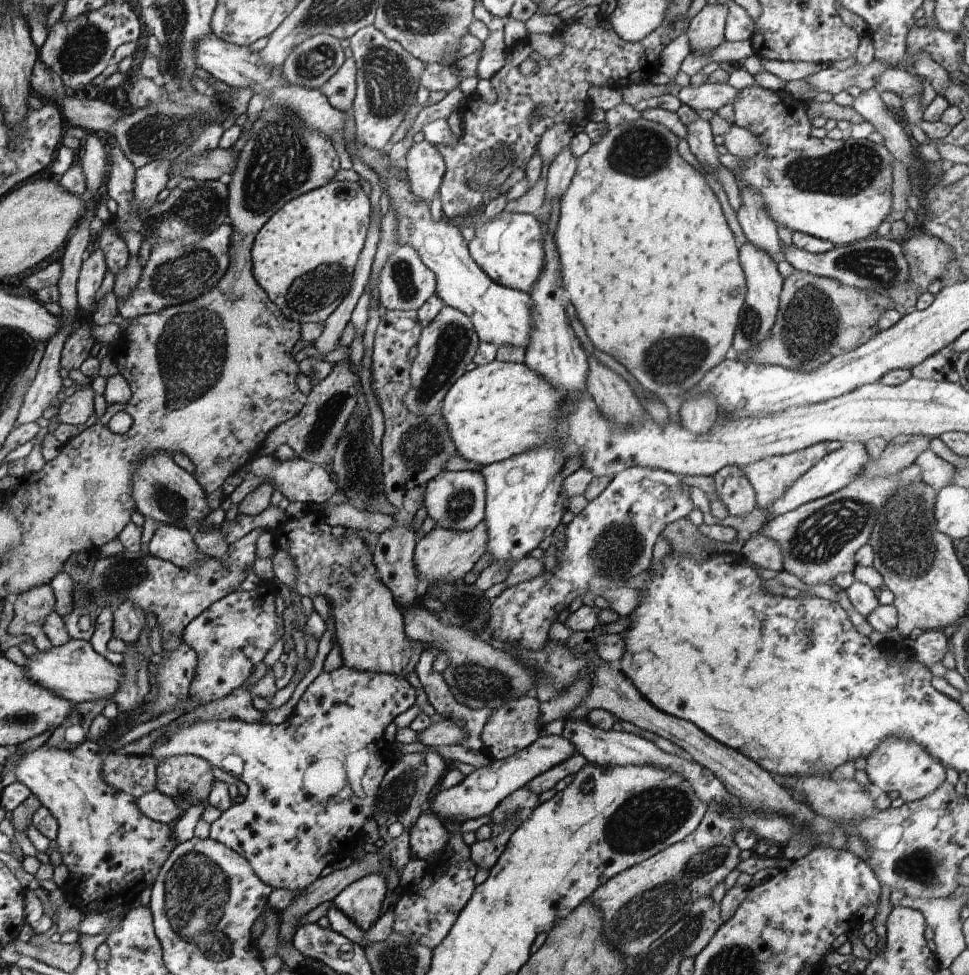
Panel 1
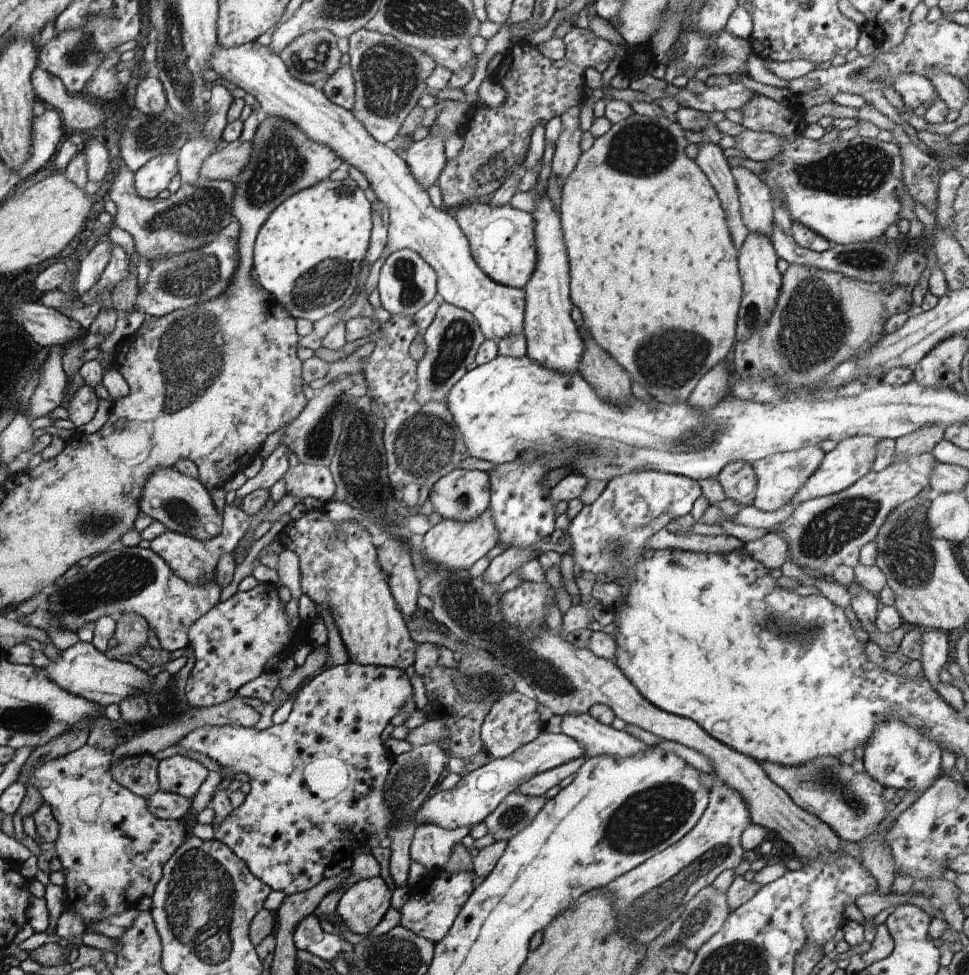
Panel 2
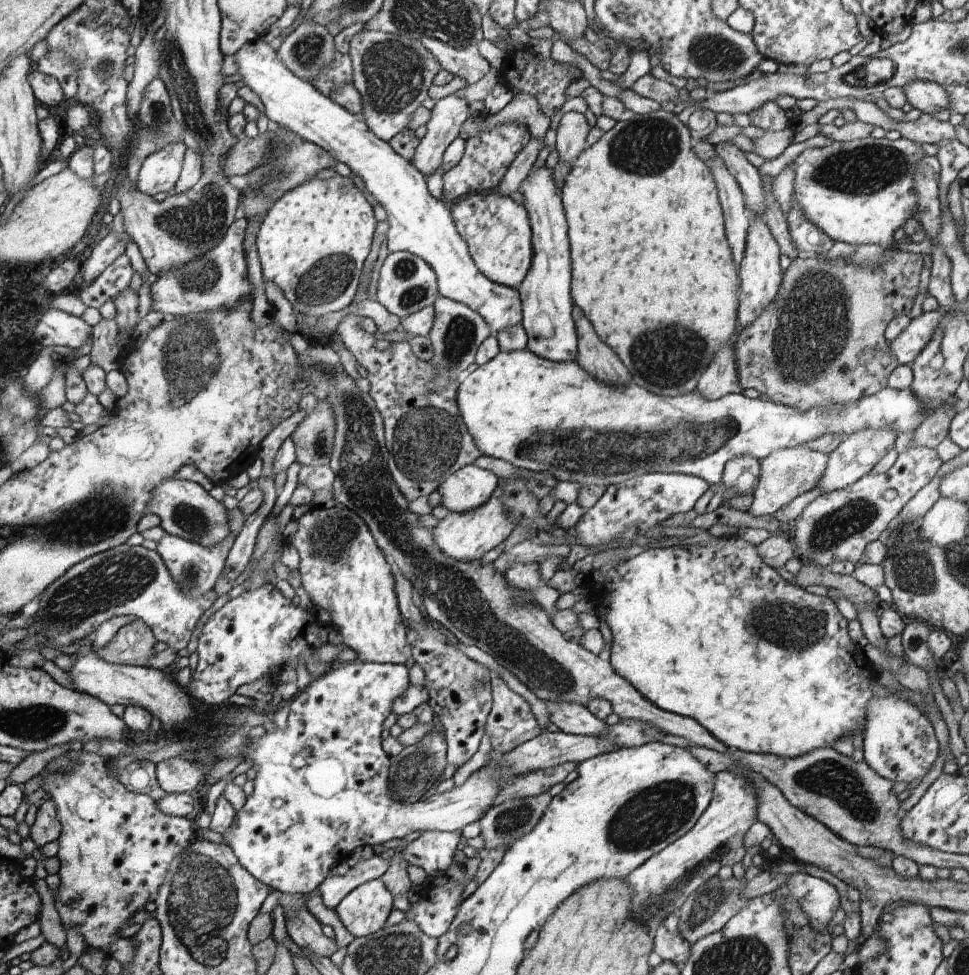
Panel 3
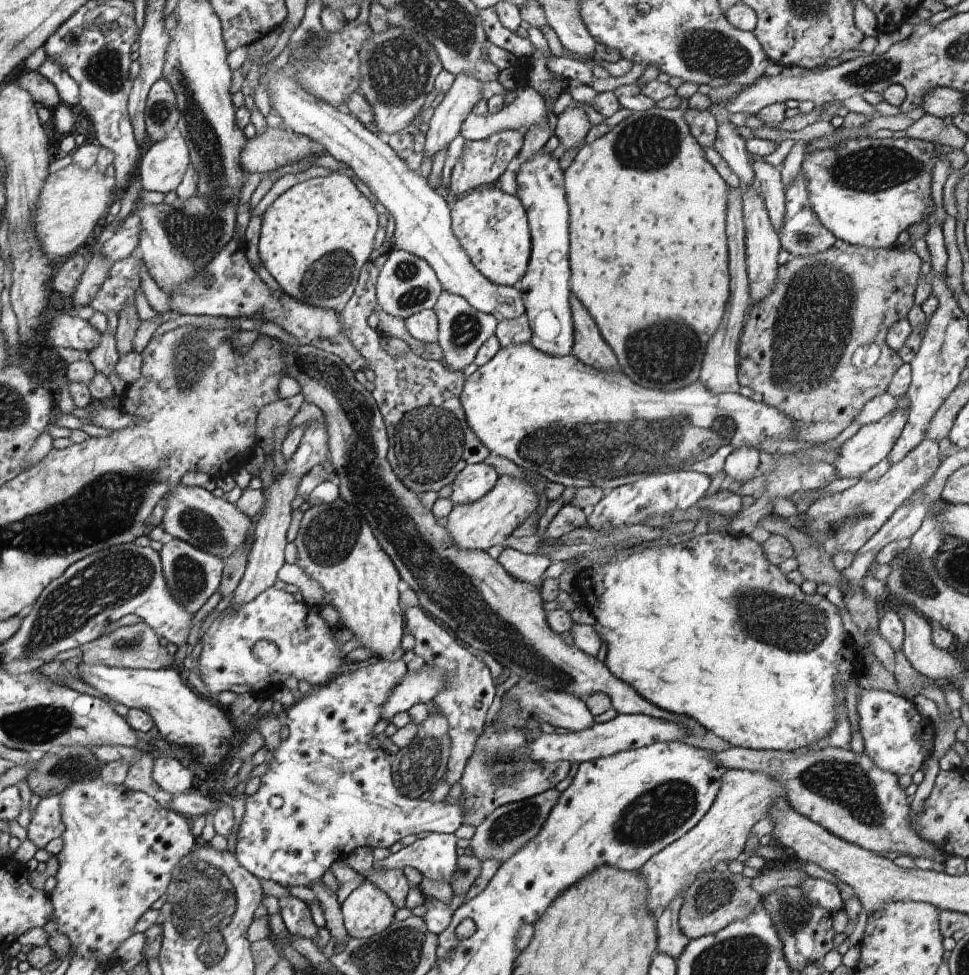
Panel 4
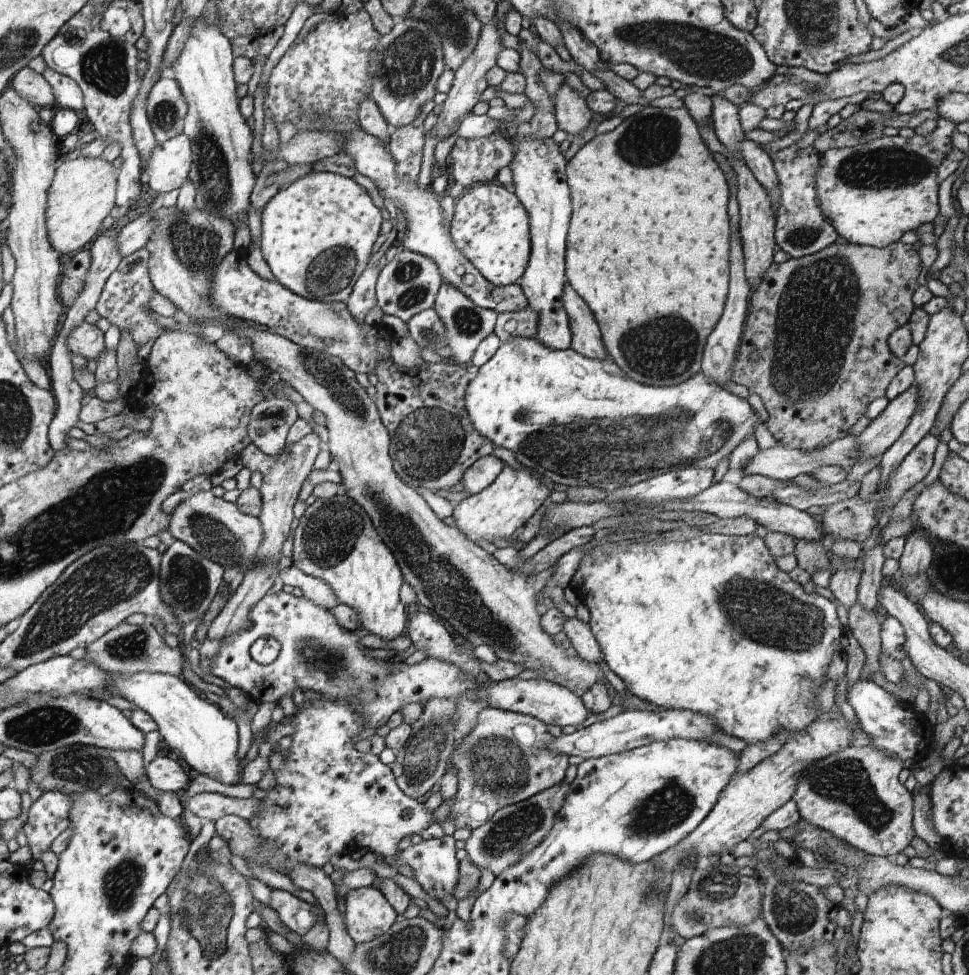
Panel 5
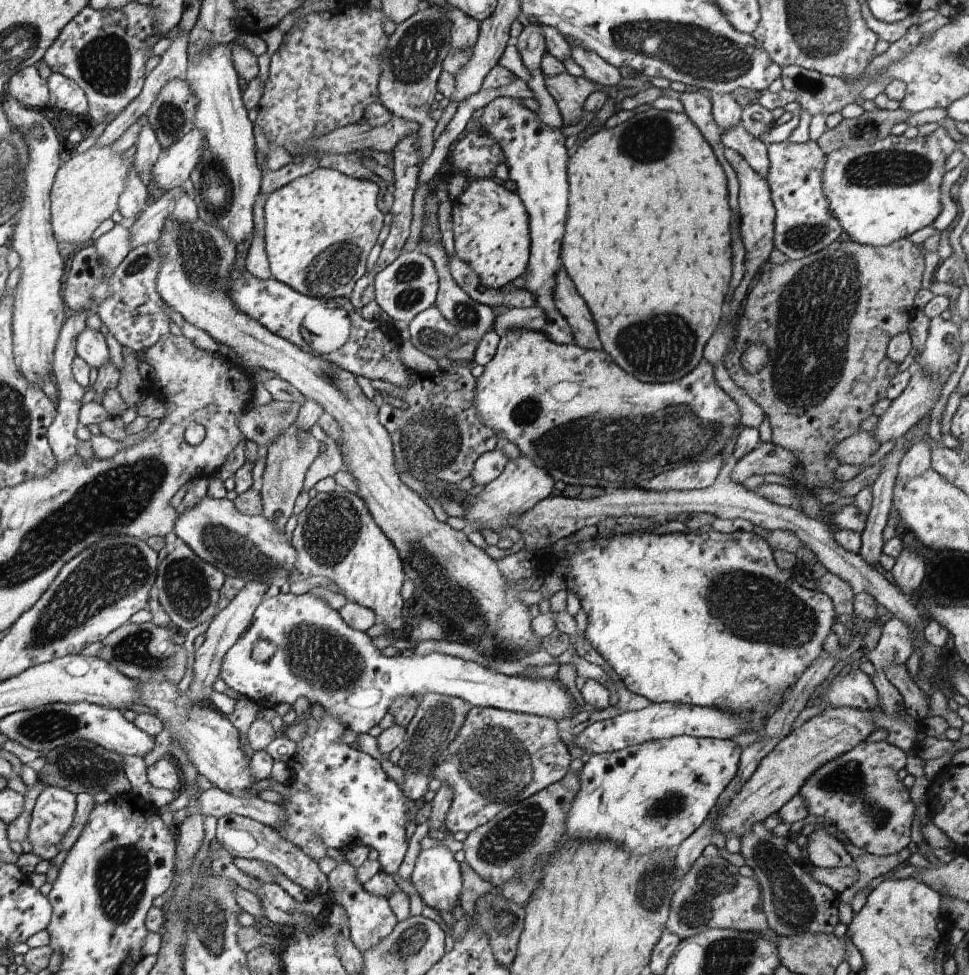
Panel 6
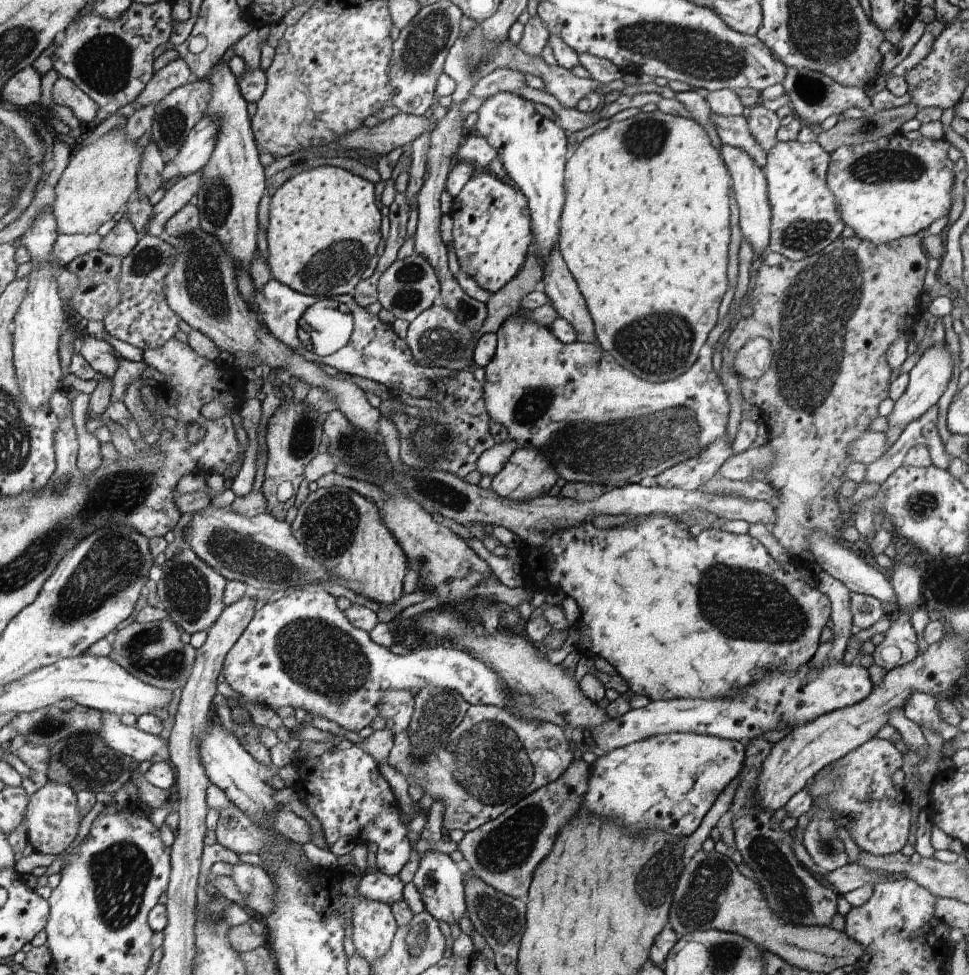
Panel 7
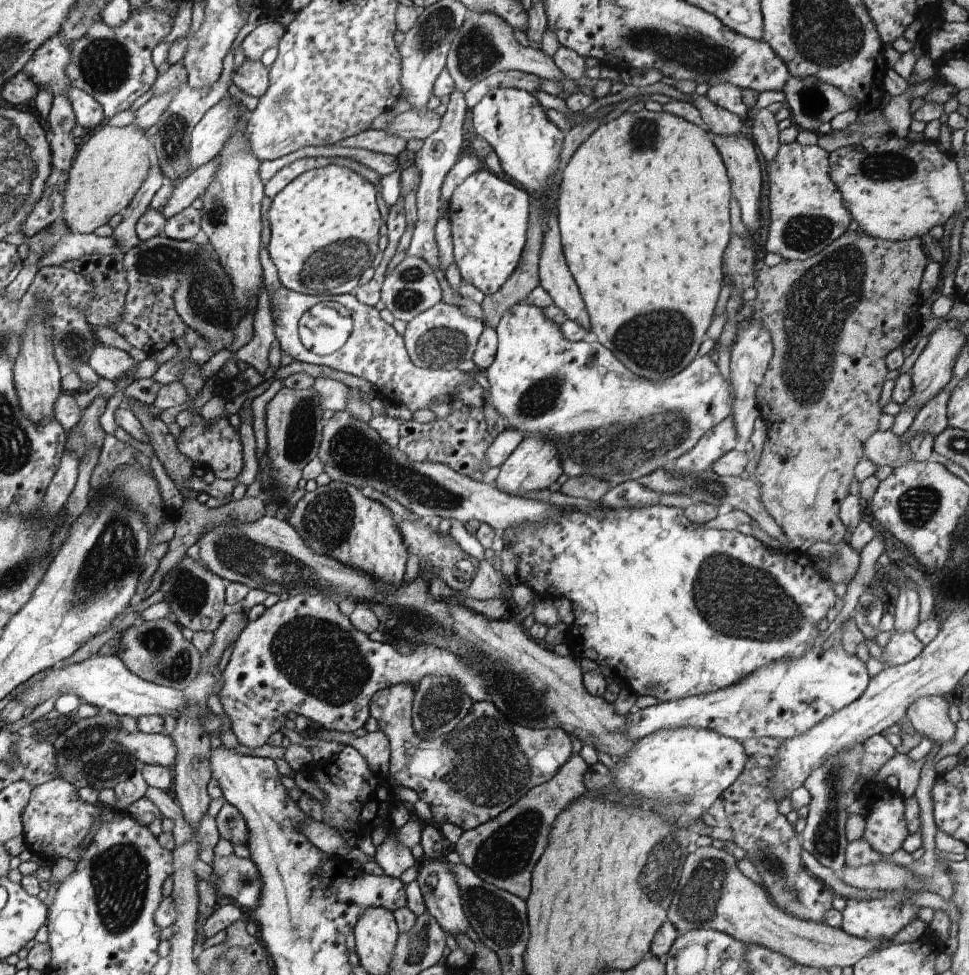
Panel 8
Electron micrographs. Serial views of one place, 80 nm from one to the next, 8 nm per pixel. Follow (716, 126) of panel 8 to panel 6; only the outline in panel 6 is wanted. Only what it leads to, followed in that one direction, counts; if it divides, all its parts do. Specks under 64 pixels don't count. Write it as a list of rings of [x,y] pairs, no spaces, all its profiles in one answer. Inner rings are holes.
[[[740,122],[733,128],[722,130],[721,142],[726,149],[738,152],[755,172],[767,177],[770,167],[768,146],[751,136]]]

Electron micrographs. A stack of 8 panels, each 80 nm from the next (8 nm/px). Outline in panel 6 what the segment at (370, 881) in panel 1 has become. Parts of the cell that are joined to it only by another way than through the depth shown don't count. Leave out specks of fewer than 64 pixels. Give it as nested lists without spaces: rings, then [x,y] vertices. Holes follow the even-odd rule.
[[[348,861],[342,862],[330,872],[328,881],[331,895],[330,902],[341,905],[346,910],[352,943],[362,952],[362,950],[370,950],[374,944],[384,940],[396,928],[398,921],[392,908],[390,908],[388,899],[366,893],[363,886],[358,884],[356,872],[356,868],[350,865]]]

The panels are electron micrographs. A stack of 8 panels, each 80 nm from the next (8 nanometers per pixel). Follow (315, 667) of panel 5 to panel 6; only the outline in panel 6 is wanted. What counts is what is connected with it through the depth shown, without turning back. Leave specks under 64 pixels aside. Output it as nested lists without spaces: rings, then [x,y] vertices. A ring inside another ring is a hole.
[[[307,593],[302,596],[294,594],[279,594],[276,597],[262,600],[256,608],[251,626],[238,638],[238,641],[225,655],[221,665],[221,678],[229,688],[256,702],[264,711],[271,711],[279,704],[294,704],[300,698],[306,698],[310,703],[320,705],[326,713],[337,717],[342,725],[347,725],[350,732],[357,735],[368,733],[377,726],[389,712],[391,704],[400,696],[414,697],[420,700],[426,694],[433,693],[460,698],[469,707],[491,707],[529,713],[540,717],[547,717],[558,722],[560,719],[571,719],[576,715],[573,710],[574,700],[566,688],[558,680],[533,680],[508,677],[498,674],[492,668],[480,666],[476,662],[462,660],[454,656],[432,652],[428,656],[416,656],[409,653],[400,653],[387,658],[372,643],[368,634],[352,629],[340,617],[337,610],[326,604],[320,596]],[[266,640],[278,647],[278,650],[266,663],[256,662],[252,658],[254,646]]]

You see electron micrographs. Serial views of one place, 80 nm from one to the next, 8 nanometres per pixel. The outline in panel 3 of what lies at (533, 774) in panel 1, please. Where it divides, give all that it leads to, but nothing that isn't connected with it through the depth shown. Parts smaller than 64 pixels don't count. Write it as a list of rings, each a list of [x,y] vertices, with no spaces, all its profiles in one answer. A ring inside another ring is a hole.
[[[352,661],[314,679],[308,687],[296,694],[290,702],[286,730],[276,728],[252,744],[248,744],[247,736],[236,728],[231,728],[227,735],[209,739],[209,750],[213,756],[225,759],[244,752],[245,761],[249,760],[258,770],[254,779],[254,792],[239,810],[236,826],[224,834],[225,843],[234,849],[237,859],[258,880],[285,893],[312,893],[324,882],[330,869],[346,860],[358,846],[386,844],[388,840],[406,838],[415,830],[454,832],[480,820],[494,806],[495,796],[500,795],[501,788],[514,775],[550,769],[564,763],[578,764],[602,753],[641,747],[662,738],[660,734],[663,734],[652,723],[628,718],[620,719],[613,725],[606,724],[601,735],[541,731],[538,736],[499,758],[492,757],[490,764],[470,775],[462,786],[445,793],[437,792],[426,800],[401,803],[395,801],[388,788],[391,757],[382,749],[380,733],[382,723],[391,713],[394,700],[408,685],[410,679],[404,663]]]

